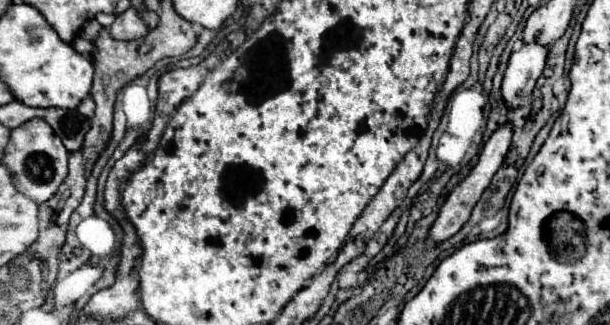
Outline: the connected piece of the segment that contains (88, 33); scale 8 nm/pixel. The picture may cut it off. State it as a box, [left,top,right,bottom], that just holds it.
[80,20,100,40]

